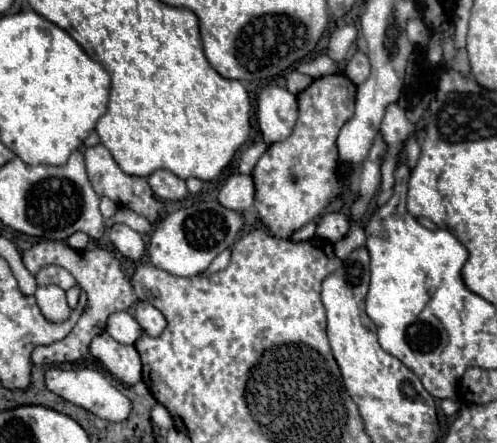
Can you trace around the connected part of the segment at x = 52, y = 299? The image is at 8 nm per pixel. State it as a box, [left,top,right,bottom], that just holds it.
[35,286,71,322]

